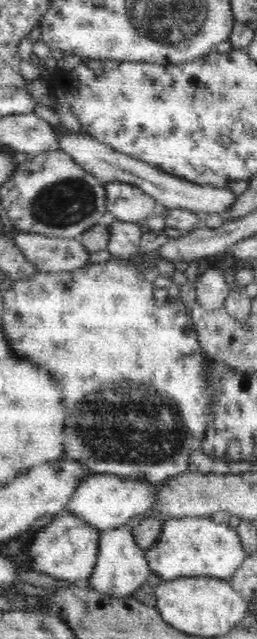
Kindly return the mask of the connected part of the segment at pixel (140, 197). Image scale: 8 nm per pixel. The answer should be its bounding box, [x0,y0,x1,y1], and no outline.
[104,182,159,223]

